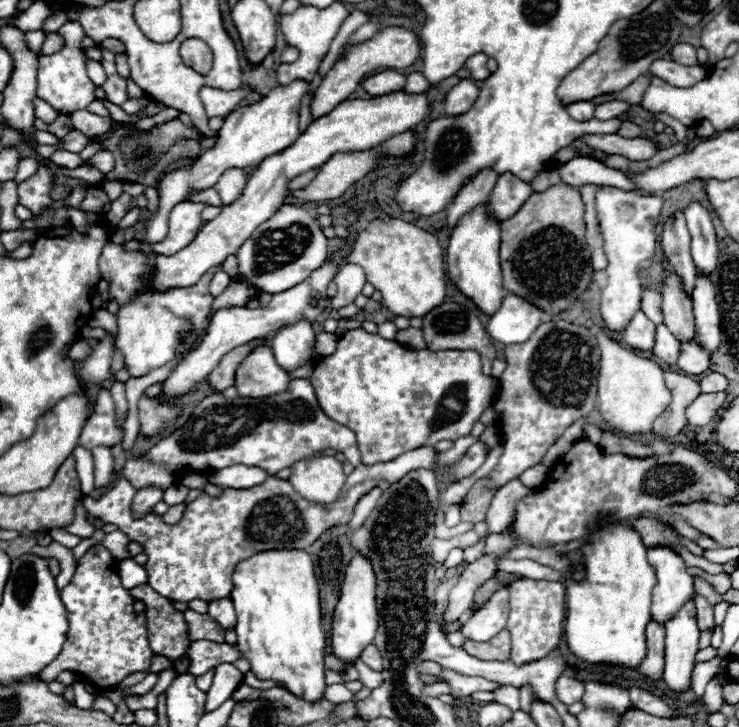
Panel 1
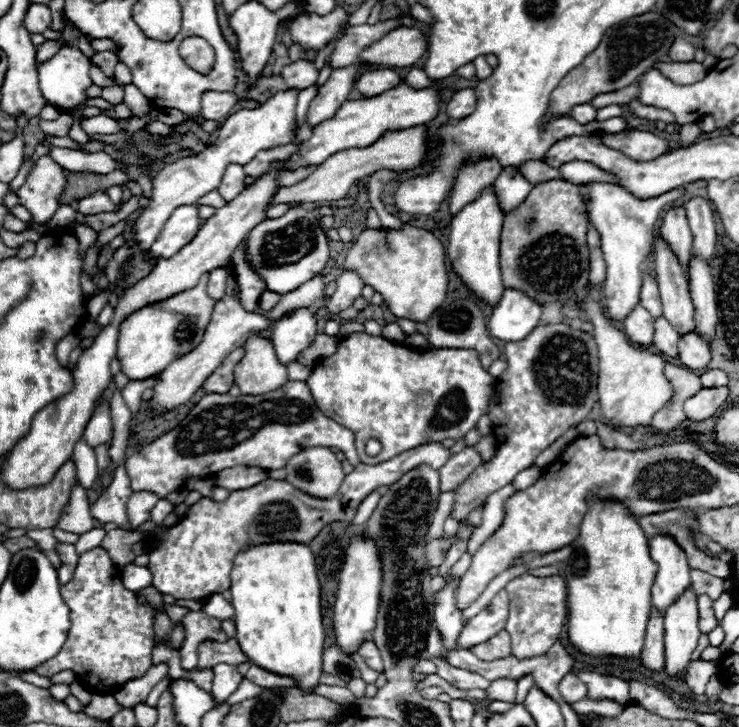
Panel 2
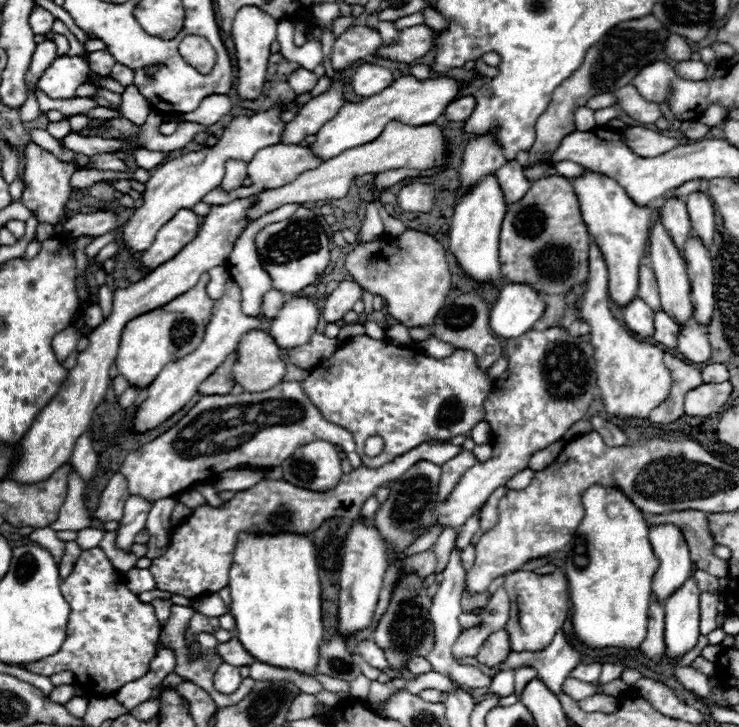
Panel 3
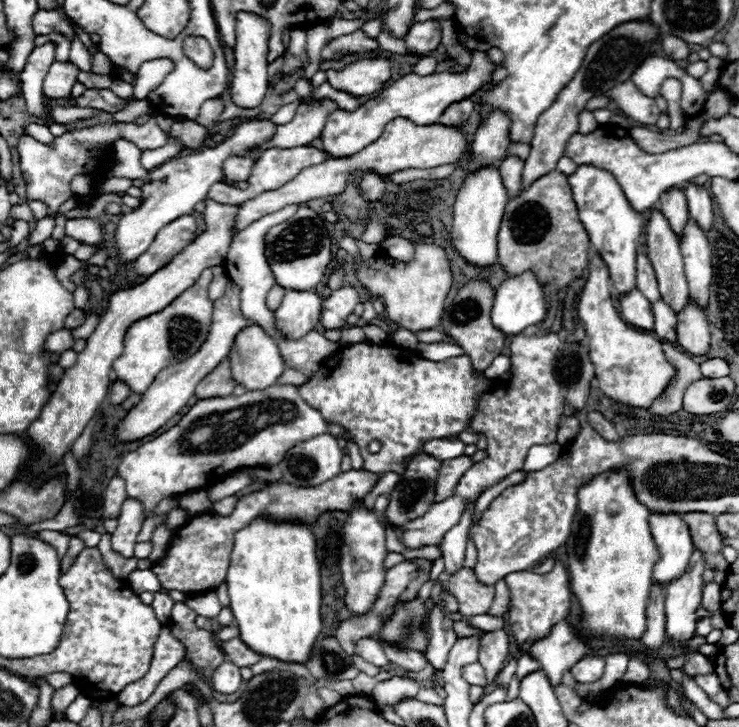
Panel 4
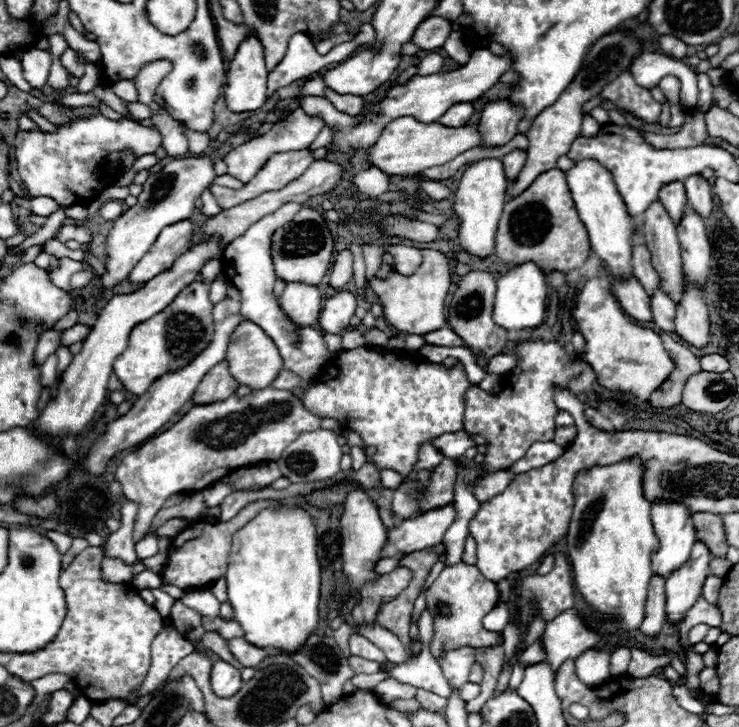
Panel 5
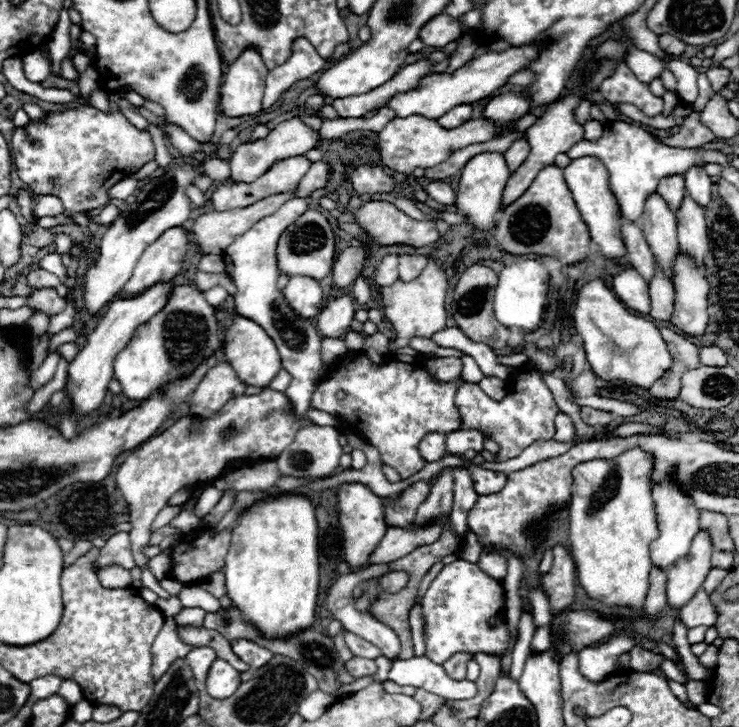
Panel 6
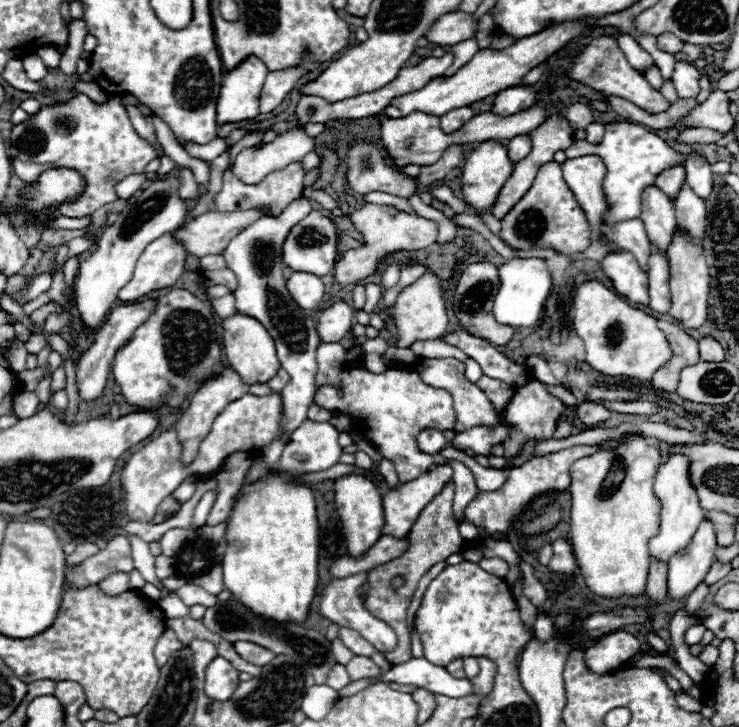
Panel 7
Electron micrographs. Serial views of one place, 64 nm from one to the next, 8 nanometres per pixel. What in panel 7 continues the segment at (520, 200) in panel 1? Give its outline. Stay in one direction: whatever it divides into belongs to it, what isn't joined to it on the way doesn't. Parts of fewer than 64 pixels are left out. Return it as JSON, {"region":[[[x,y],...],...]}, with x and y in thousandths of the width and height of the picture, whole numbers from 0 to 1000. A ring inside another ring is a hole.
{"region":[[[706,184],[706,187],[698,187],[690,193],[687,198],[687,217],[693,226],[709,220],[720,206],[720,195],[717,195],[717,187],[714,184]]]}

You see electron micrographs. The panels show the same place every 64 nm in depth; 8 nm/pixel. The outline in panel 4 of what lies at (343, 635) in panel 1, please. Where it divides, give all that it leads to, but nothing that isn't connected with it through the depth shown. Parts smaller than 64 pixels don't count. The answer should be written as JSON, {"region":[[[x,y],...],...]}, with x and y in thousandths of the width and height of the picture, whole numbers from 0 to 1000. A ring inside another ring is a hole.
{"region":[[[490,693],[479,707],[471,710],[465,729],[463,729],[463,762],[460,762],[460,787],[463,787],[463,806],[468,812],[465,817],[465,834],[474,839],[474,847],[493,847],[503,831],[512,823],[512,814],[520,803],[520,768],[525,762],[522,757],[522,737],[520,724],[509,713],[506,704],[498,704]]]}

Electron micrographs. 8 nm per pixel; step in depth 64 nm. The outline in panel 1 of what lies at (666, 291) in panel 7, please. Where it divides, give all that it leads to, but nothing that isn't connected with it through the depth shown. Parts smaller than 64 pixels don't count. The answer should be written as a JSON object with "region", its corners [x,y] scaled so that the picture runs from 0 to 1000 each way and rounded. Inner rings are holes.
{"region":[[[896,446],[896,448],[888,448],[888,473],[885,473],[885,490],[904,501],[904,503],[912,503],[917,498],[917,490],[915,484],[920,484],[920,470],[907,459],[907,454]]]}

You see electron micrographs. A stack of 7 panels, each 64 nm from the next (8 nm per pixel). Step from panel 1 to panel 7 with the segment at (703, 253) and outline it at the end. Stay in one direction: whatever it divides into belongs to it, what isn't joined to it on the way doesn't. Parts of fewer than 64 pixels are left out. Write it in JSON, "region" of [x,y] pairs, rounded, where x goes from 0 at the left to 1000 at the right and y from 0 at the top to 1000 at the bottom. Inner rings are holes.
{"region":[[[934,212],[928,217],[928,250],[931,256],[950,272],[955,275],[963,264],[963,237],[961,237],[961,226],[942,215],[942,212]]]}

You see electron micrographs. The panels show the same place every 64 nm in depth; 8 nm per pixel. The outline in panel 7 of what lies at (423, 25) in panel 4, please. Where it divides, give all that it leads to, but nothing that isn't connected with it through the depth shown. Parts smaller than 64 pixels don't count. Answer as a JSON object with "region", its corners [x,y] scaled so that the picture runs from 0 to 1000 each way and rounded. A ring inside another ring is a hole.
{"region":[[[612,17],[601,19],[587,30],[587,36],[576,44],[576,55],[593,63],[614,63],[631,52],[644,50],[647,30],[639,28],[639,19],[631,17]]]}

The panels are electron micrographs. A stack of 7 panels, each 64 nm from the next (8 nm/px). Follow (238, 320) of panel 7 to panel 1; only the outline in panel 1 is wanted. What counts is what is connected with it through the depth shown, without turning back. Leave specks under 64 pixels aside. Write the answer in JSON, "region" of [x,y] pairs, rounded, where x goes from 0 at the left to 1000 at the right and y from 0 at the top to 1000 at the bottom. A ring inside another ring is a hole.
{"region":[[[349,476],[319,509],[319,536],[327,547],[360,547],[382,542],[392,528],[392,517],[382,509],[363,476]]]}

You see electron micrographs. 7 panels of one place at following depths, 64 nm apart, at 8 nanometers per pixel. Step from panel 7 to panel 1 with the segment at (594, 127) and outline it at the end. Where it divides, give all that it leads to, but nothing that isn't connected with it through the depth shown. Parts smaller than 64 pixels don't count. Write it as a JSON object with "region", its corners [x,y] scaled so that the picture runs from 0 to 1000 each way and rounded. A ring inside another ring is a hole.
{"region":[[[785,138],[785,140],[774,140],[766,146],[766,154],[771,157],[771,162],[782,165],[782,168],[793,168],[804,160],[804,143],[798,138]]]}

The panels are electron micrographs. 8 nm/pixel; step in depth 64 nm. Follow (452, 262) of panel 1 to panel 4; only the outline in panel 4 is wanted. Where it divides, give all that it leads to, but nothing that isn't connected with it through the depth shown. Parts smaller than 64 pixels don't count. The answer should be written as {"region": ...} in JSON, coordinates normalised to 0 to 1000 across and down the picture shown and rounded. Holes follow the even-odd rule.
{"region":[[[658,228],[647,237],[631,242],[628,256],[622,259],[614,278],[614,303],[612,303],[612,338],[622,347],[622,352],[647,369],[660,369],[674,360],[674,316],[682,297],[682,286],[687,281],[687,267],[679,253],[677,237],[671,228]]]}

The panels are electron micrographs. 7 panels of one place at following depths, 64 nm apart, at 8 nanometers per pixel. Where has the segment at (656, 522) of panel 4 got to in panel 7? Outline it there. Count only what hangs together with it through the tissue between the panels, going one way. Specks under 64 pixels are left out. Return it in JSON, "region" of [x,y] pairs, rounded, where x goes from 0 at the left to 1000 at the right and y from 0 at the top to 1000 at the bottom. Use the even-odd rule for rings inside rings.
{"region":[[[912,624],[904,635],[893,638],[885,657],[885,680],[893,688],[893,726],[890,735],[880,740],[880,762],[893,773],[904,773],[917,757],[926,757],[934,748],[934,740],[939,737],[953,713],[953,702],[947,699],[942,674],[934,669],[931,660],[928,627]]]}

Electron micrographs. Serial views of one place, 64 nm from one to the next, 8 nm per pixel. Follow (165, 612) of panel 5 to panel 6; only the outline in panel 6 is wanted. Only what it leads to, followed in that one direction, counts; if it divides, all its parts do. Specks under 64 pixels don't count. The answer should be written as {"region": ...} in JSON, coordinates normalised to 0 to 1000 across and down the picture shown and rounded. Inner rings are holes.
{"region":[[[357,534],[352,542],[341,542],[341,545],[311,547],[268,591],[257,591],[263,586],[263,580],[265,580],[265,575],[257,575],[257,572],[244,575],[235,586],[230,586],[217,600],[206,600],[203,605],[198,605],[195,611],[189,611],[165,635],[165,641],[157,649],[157,666],[160,666],[168,688],[176,696],[176,721],[181,724],[179,732],[176,732],[176,746],[181,751],[184,779],[192,781],[192,806],[198,806],[206,814],[211,814],[214,823],[230,823],[230,817],[225,812],[219,812],[217,803],[214,803],[214,798],[203,790],[203,784],[198,784],[200,765],[192,762],[192,751],[200,748],[200,743],[203,743],[203,724],[206,724],[211,707],[225,696],[225,688],[235,677],[241,677],[246,669],[252,669],[252,666],[257,666],[257,669],[276,669],[281,663],[290,663],[317,635],[336,635],[336,633],[352,633],[352,630],[371,630],[371,627],[376,627],[398,605],[398,600],[401,600],[401,594],[406,589],[422,583],[422,578],[414,575],[414,572],[411,575],[401,575],[398,561],[395,561],[395,553],[390,550],[390,545],[384,539],[376,539],[376,536],[368,536],[368,534]]]}

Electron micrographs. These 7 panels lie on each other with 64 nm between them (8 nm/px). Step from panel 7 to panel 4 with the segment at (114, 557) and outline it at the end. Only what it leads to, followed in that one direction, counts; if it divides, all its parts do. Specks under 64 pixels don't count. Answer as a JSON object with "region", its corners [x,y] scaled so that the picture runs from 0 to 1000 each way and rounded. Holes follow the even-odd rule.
{"region":[[[173,685],[162,702],[160,726],[152,732],[152,757],[160,757],[165,765],[181,765],[184,737],[195,721],[195,696],[184,685]]]}

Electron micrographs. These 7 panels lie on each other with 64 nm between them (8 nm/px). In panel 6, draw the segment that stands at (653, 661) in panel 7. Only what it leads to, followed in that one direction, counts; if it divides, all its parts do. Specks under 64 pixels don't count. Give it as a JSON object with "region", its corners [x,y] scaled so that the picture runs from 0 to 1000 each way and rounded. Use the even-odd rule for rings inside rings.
{"region":[[[899,908],[893,919],[896,919],[896,924],[899,924],[899,930],[904,935],[915,935],[915,938],[923,938],[923,941],[931,935],[931,930],[912,911],[907,911],[907,908]]]}

